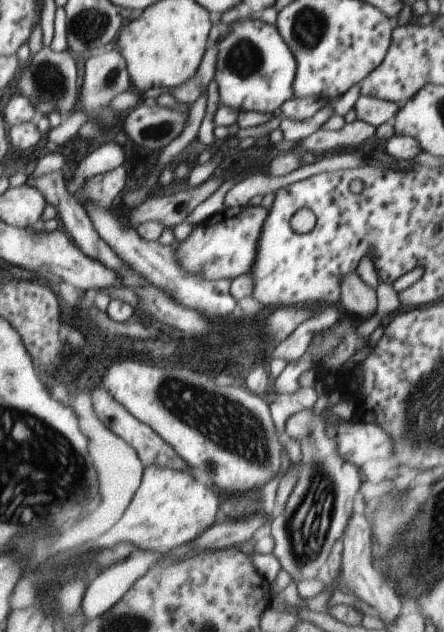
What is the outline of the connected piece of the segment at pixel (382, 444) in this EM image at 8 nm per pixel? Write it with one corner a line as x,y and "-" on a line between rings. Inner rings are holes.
349,419
338,425
335,420
331,420
326,423
326,432
334,439
339,457
357,467
372,463
376,458
387,457
391,459
394,455
393,440
390,440
386,431
375,424
351,423
351,419

